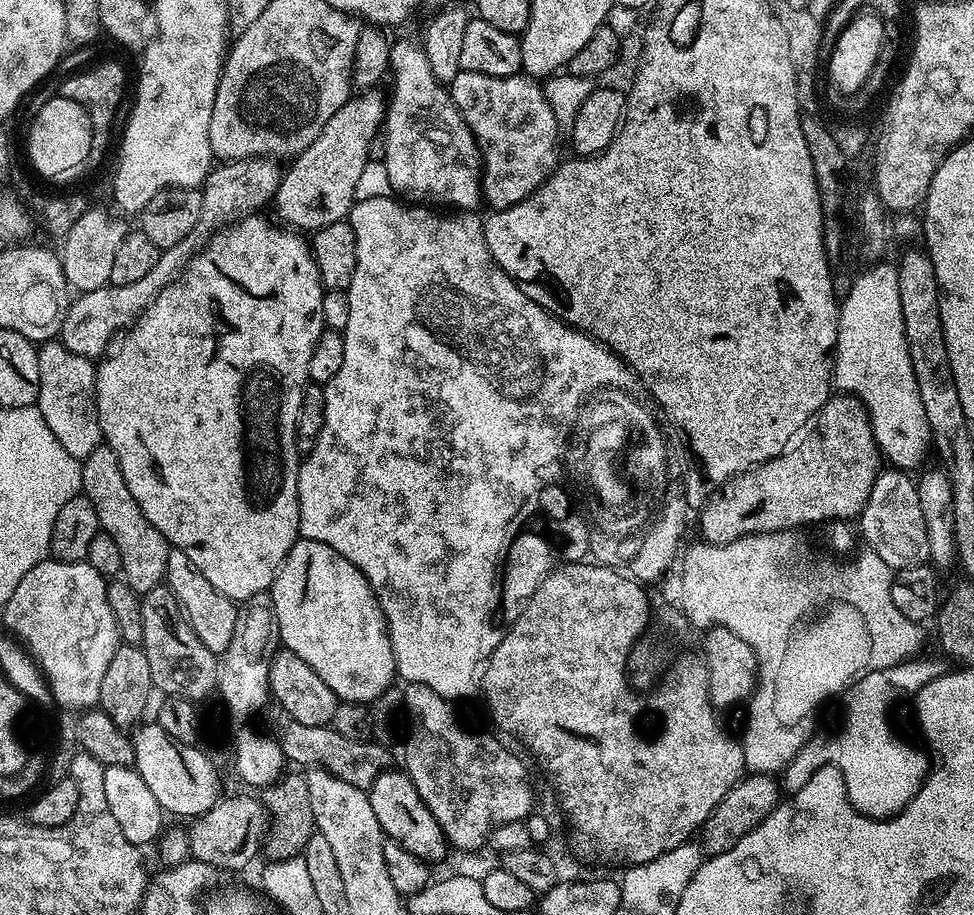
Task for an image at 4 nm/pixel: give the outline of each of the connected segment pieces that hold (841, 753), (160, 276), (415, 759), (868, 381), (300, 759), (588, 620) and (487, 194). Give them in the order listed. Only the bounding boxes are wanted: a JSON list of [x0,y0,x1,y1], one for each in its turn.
[[834,654,950,818],[59,156,281,358],[402,683,534,852],[833,262,931,472],[270,710,389,790],[482,562,745,866],[450,70,562,210]]

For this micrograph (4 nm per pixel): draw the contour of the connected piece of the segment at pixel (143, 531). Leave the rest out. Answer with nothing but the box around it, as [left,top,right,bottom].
[82,442,170,594]

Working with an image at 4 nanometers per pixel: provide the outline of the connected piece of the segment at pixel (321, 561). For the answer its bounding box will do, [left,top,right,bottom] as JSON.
[270,538,397,706]

